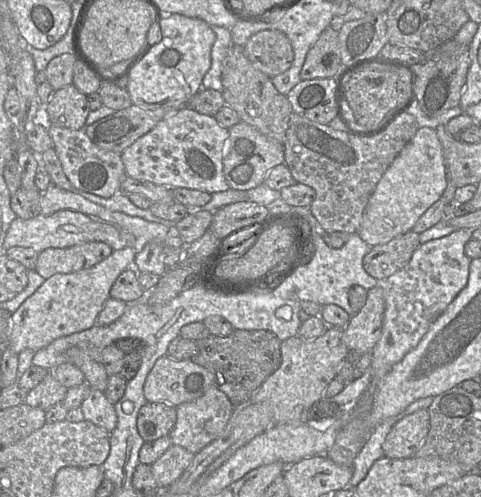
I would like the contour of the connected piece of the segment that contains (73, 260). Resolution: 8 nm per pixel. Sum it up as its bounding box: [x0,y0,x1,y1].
[35,242,113,279]

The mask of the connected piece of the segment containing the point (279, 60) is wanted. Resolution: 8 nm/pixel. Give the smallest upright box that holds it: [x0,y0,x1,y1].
[243,30,293,78]

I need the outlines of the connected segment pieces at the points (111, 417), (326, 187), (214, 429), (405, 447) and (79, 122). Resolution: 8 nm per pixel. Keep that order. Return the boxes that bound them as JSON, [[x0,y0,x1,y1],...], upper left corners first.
[[80,388,117,433],[283,112,418,233],[169,386,234,454],[382,409,430,459],[46,83,91,130]]

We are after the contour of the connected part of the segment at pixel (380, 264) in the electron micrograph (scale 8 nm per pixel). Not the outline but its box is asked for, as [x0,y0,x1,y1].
[363,231,420,280]

